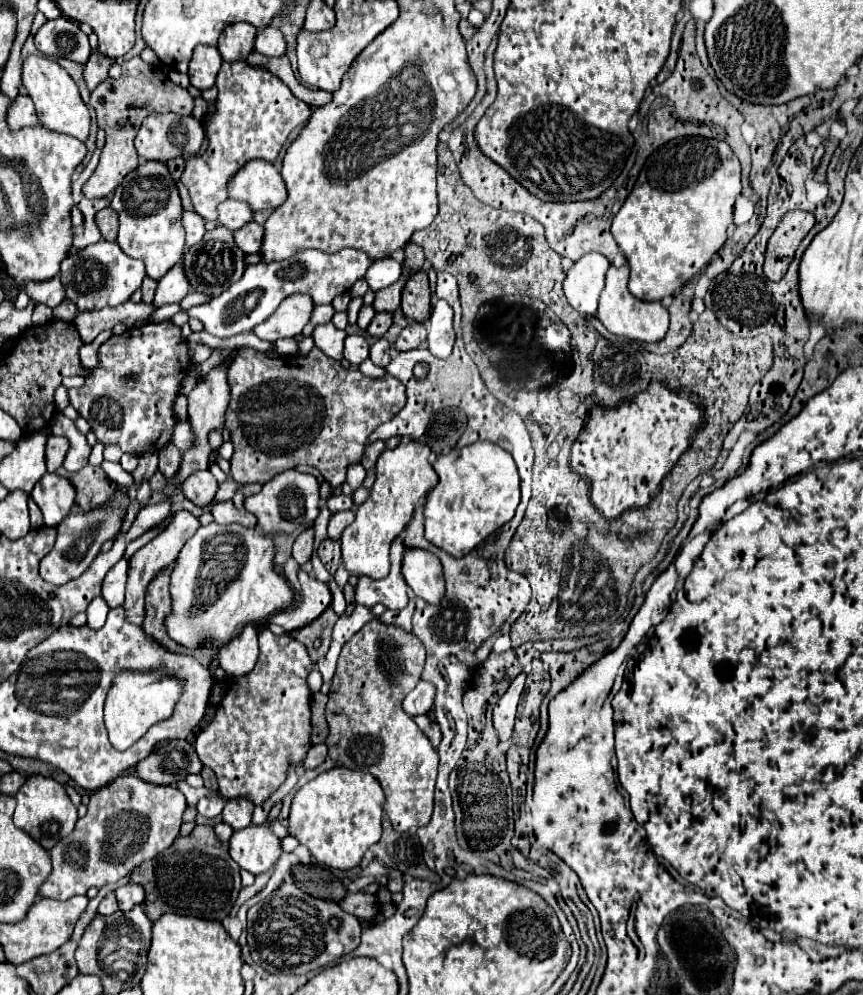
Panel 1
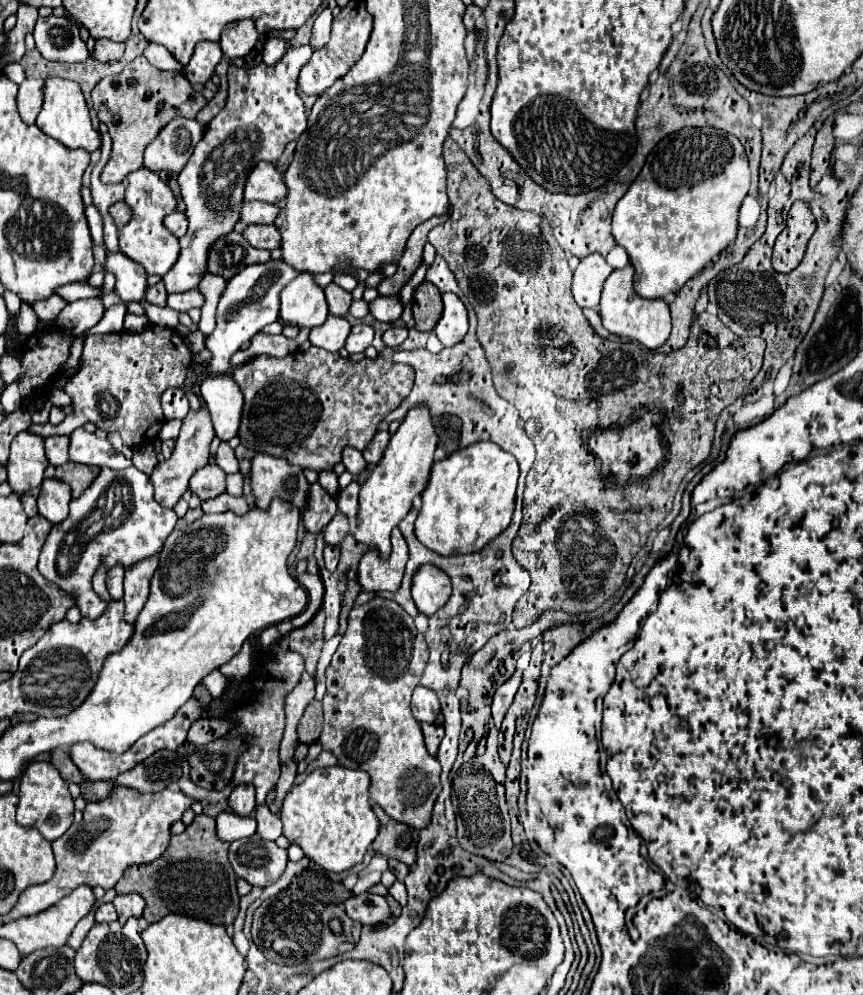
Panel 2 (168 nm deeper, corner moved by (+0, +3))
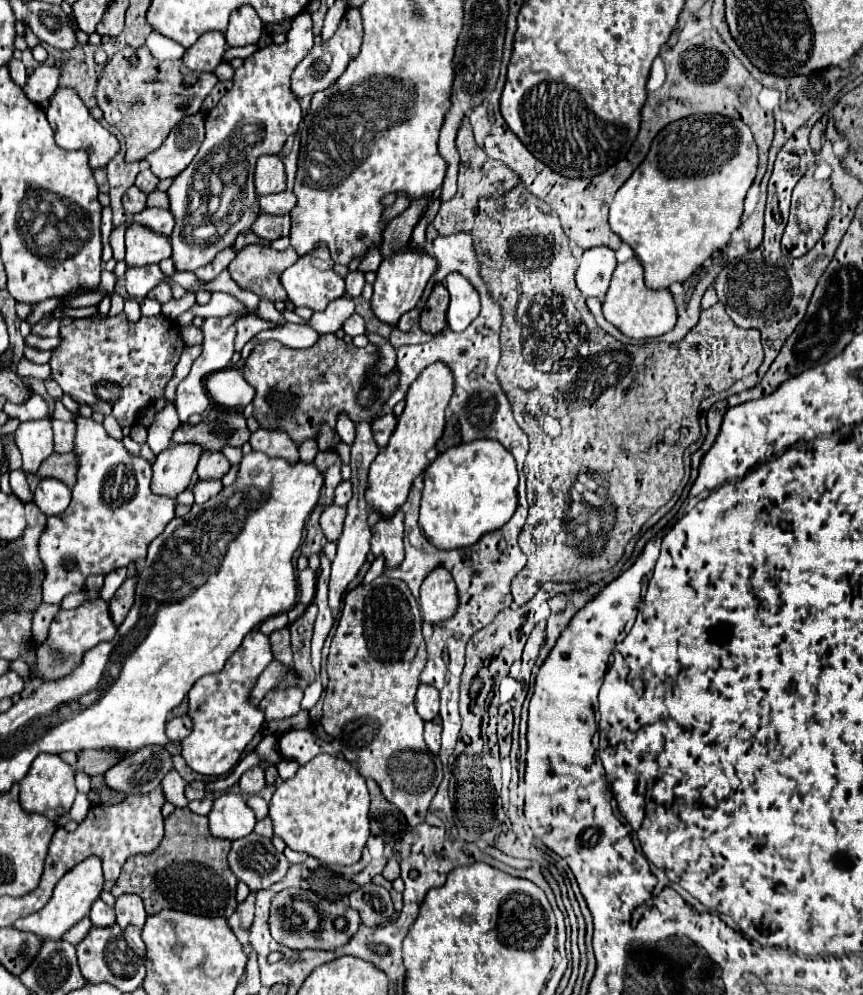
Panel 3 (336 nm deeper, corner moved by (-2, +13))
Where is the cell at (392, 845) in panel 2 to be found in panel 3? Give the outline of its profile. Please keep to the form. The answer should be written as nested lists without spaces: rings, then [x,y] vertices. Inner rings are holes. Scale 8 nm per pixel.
[[[368,778],[366,784],[368,784],[370,796],[372,796],[372,804],[370,804],[372,834],[384,838],[386,842],[400,840],[408,830],[408,824],[406,824],[402,812],[398,812],[398,808],[382,796],[378,784],[372,778]]]

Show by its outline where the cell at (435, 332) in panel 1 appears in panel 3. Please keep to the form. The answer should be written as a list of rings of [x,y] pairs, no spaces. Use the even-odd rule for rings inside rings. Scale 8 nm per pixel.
[[[460,272],[448,274],[446,288],[450,292],[448,328],[454,332],[462,332],[480,312],[480,294]]]

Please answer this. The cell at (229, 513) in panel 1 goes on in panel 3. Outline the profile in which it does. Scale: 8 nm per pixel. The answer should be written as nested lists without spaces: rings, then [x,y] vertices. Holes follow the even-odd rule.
[[[198,480],[196,486],[192,486],[192,492],[194,492],[194,498],[198,504],[204,504],[212,496],[216,496],[220,490],[222,490],[220,480]]]

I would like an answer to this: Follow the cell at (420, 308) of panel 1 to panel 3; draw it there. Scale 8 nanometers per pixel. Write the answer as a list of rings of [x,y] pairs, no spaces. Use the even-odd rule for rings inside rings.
[[[436,284],[420,316],[420,328],[430,334],[438,334],[446,330],[448,328],[446,308],[448,308],[448,290],[444,284]]]

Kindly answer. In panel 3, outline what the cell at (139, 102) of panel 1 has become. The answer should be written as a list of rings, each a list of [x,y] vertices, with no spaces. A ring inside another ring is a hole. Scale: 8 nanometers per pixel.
[[[124,48],[116,52],[104,66],[102,76],[98,80],[96,88],[96,100],[100,110],[104,112],[104,120],[112,126],[116,126],[124,138],[126,138],[126,160],[138,162],[146,158],[150,152],[160,148],[168,132],[184,118],[192,116],[200,110],[204,98],[210,94],[210,90],[216,86],[218,78],[214,72],[194,72],[184,66],[182,60],[168,60],[160,62],[156,60],[148,48]]]

